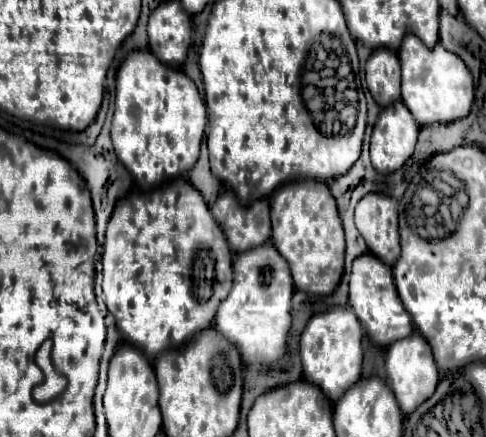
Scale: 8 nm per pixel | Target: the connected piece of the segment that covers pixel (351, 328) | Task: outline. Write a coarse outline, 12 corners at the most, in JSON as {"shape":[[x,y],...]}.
{"shape":[[350,306],[300,338],[304,380],[338,402],[360,380],[362,326]]}

